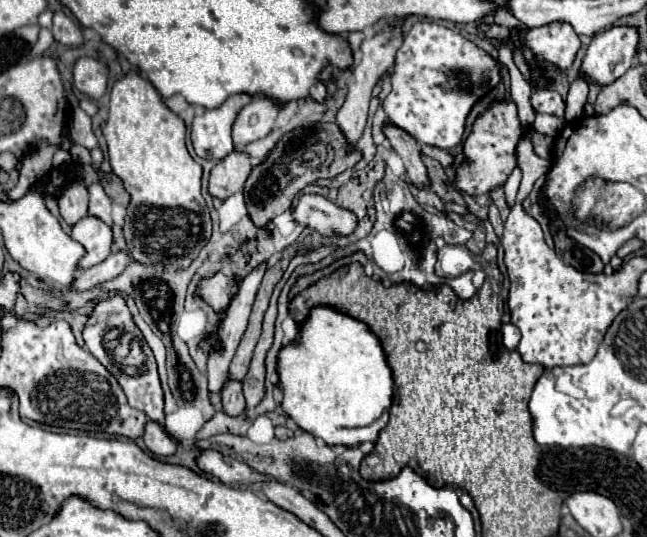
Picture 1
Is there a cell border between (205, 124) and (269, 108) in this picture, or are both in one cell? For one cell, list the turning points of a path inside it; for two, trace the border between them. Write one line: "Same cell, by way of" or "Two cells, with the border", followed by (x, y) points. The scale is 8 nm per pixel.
Two cells, with the border (236, 147), (232, 139), (233, 124), (241, 108), (249, 104), (254, 97)

